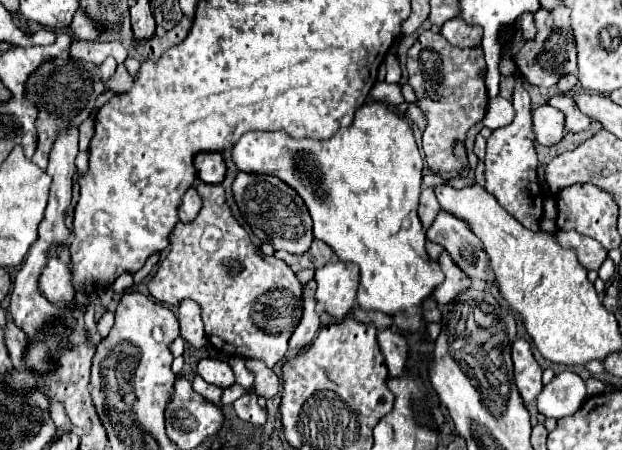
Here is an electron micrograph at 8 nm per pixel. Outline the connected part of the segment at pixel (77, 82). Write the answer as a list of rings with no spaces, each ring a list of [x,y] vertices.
[[[48,59],[48,61],[44,61],[36,71],[30,73],[30,77],[26,81],[26,97],[38,109],[38,119],[36,119],[38,149],[32,157],[32,161],[40,169],[46,169],[48,153],[60,131],[68,131],[70,127],[78,127],[80,123],[84,123],[88,119],[88,113],[92,111],[96,97],[104,89],[126,93],[126,91],[130,91],[130,87],[134,87],[134,79],[128,75],[124,65],[118,65],[116,75],[104,85],[96,65],[92,65],[92,63],[80,61],[80,59]]]

